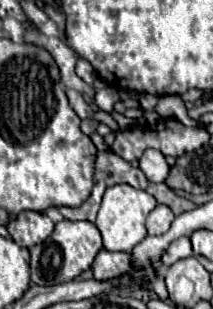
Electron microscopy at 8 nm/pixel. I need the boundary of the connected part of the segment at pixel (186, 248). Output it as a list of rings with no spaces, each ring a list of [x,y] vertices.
[[[180,237],[176,241],[170,243],[170,247],[162,253],[162,265],[164,267],[170,267],[172,263],[184,259],[184,257],[190,257],[192,255],[192,245],[190,245],[190,239],[188,237]]]

